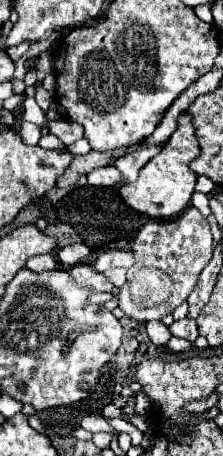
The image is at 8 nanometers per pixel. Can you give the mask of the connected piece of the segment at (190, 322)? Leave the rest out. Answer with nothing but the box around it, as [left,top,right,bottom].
[170,317,198,341]

